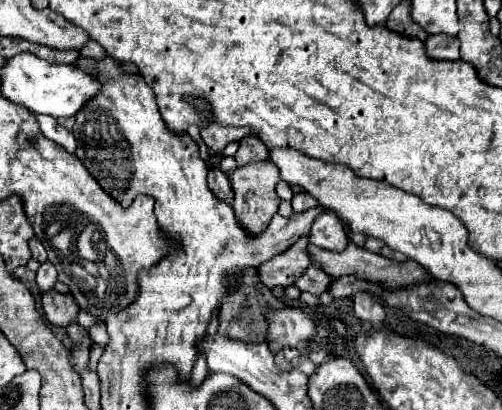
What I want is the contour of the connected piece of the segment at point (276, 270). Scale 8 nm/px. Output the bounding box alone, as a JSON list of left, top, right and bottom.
[258,236,310,287]

